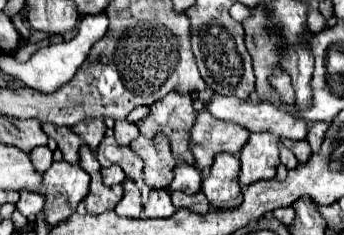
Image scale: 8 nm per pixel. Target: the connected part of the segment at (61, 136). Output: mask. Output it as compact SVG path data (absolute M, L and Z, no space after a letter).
M44 123L42 127L48 133L48 137L52 137L58 143L58 149L64 153L64 161L76 165L80 161L78 151L82 147L82 139L68 127L58 127L58 125L50 125L50 123Z

